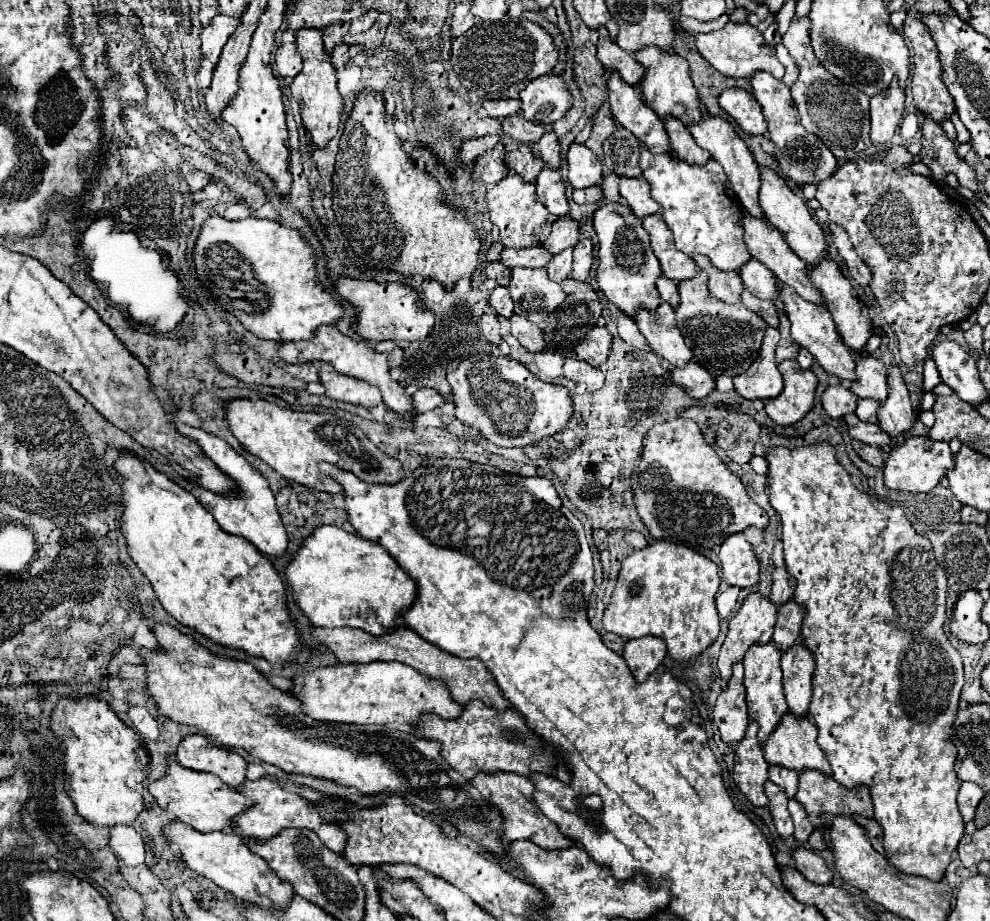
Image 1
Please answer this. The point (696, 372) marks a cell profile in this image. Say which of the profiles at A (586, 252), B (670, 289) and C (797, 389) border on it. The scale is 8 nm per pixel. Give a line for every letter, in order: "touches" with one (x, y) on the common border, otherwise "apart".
A: apart
B: apart
C: apart

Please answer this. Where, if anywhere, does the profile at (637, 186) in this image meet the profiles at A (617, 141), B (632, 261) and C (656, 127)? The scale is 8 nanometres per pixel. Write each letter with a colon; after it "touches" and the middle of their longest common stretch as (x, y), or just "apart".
A: touches (631, 177)
B: touches (632, 211)
C: apart

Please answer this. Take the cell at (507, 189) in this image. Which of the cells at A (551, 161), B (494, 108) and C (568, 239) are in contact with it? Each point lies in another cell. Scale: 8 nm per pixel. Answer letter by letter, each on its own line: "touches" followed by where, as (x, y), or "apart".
A: apart
B: apart
C: touches (549, 232)

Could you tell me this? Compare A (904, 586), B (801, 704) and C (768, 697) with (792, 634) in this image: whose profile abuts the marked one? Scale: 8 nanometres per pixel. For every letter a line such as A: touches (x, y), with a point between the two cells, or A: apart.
A: touches (804, 615)
B: touches (791, 644)
C: touches (776, 645)

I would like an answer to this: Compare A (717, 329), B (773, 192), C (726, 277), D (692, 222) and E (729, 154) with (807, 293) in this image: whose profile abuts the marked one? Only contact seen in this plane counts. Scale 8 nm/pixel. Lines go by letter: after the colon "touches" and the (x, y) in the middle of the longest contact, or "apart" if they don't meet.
A: apart
B: touches (784, 239)
C: apart
D: touches (743, 234)
E: touches (751, 214)

